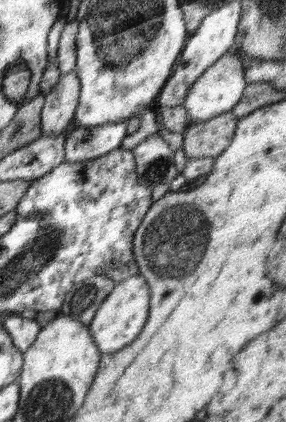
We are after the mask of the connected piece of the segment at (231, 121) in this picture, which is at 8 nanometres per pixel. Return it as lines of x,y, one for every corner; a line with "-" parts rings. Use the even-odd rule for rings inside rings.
227,111
203,122
191,122
183,132
182,149
186,158
215,158
221,155
233,142
238,119
233,111

